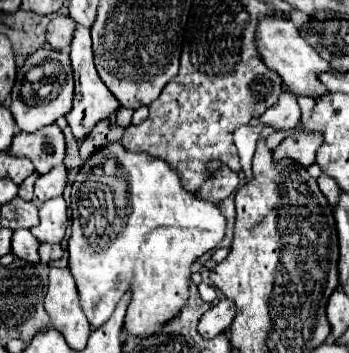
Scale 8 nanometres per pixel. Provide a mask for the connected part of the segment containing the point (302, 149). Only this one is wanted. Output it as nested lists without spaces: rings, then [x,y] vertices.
[[[295,133],[279,145],[279,149],[273,153],[273,161],[277,163],[287,157],[287,159],[293,159],[295,163],[299,163],[301,167],[309,167],[315,163],[315,153],[321,143],[323,143],[321,135]]]

